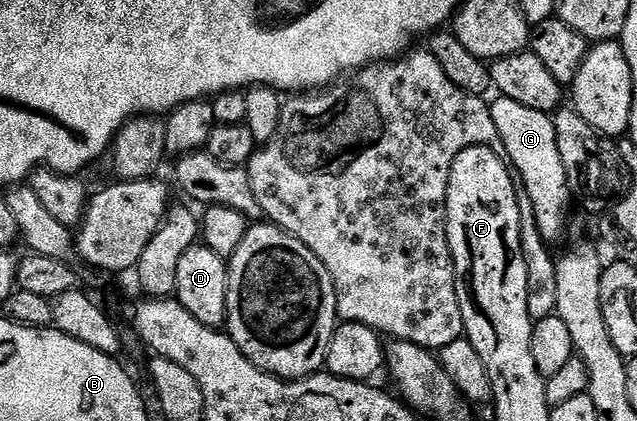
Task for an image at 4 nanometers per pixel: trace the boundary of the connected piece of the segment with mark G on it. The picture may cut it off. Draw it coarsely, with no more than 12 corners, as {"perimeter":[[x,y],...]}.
{"perimeter":[[491,100],[538,233],[560,235],[570,204],[553,116]]}

